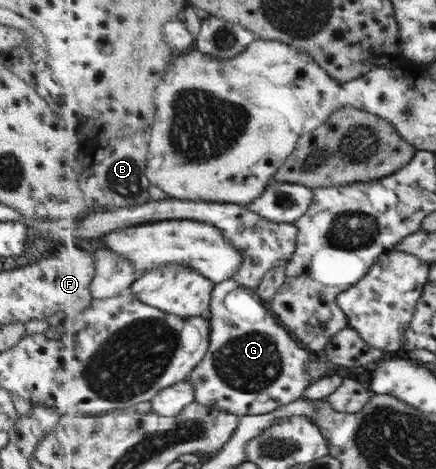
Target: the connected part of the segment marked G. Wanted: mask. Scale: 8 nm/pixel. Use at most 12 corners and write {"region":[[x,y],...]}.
{"region":[[216,284],[196,402],[267,415],[313,356],[256,290]]}

